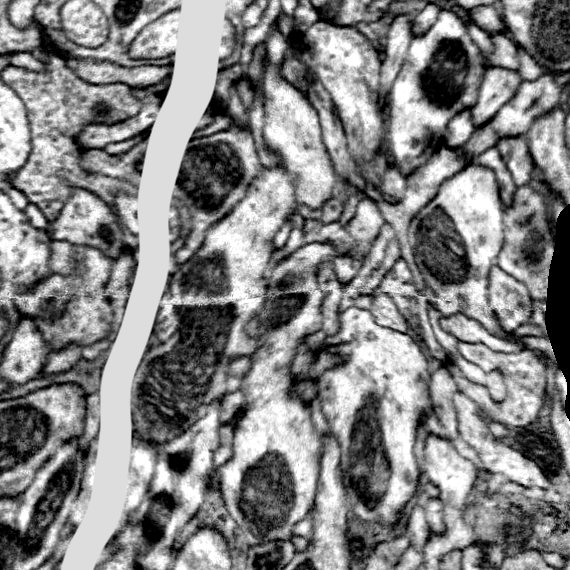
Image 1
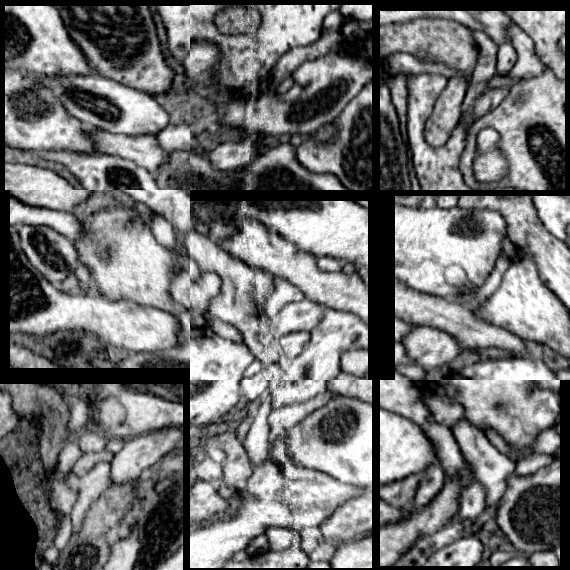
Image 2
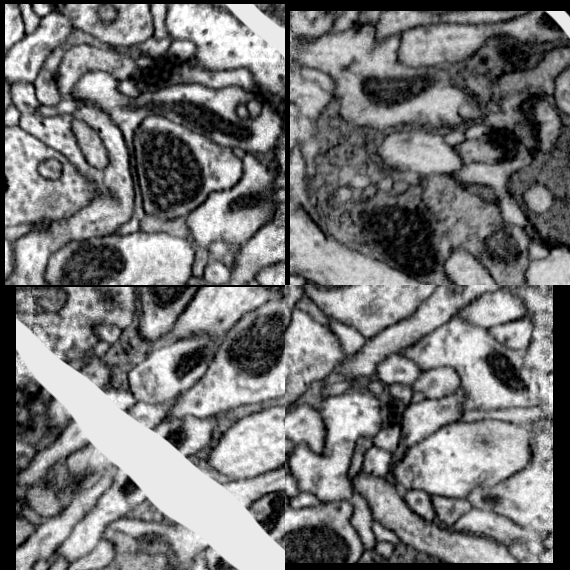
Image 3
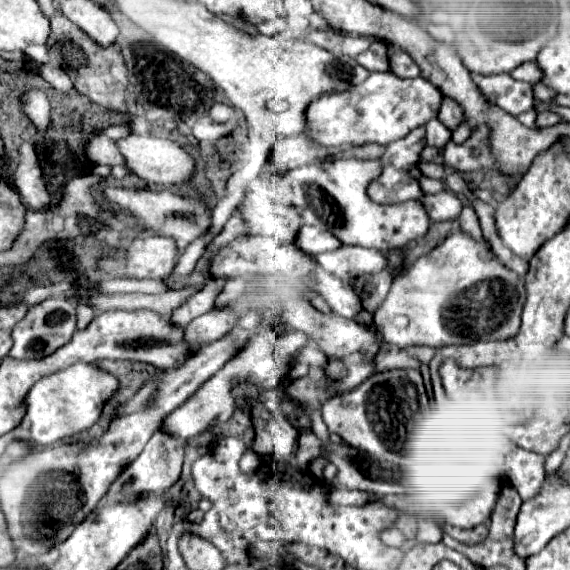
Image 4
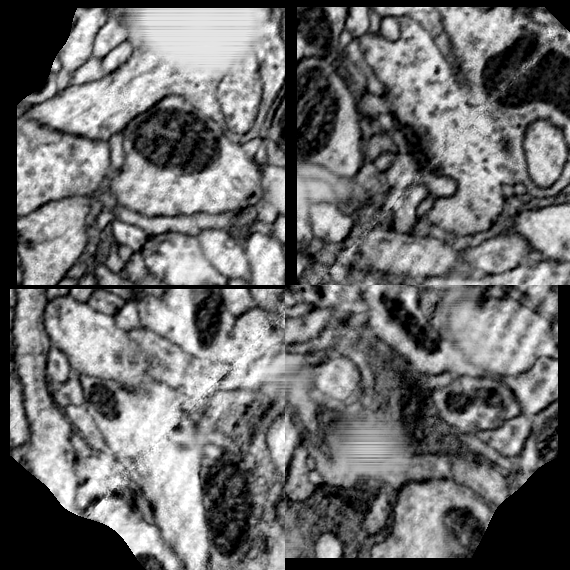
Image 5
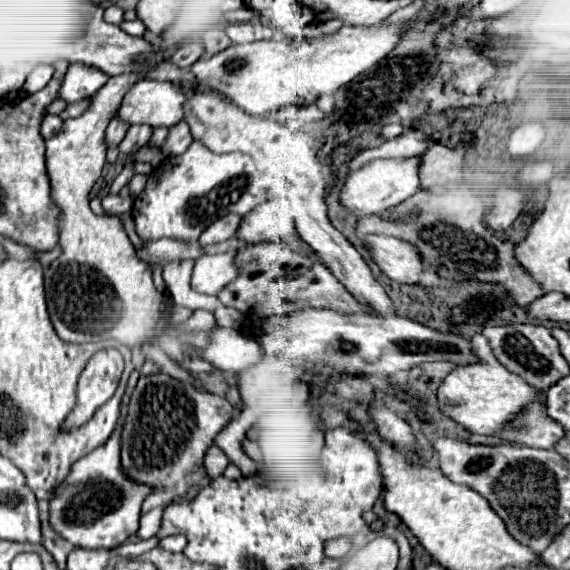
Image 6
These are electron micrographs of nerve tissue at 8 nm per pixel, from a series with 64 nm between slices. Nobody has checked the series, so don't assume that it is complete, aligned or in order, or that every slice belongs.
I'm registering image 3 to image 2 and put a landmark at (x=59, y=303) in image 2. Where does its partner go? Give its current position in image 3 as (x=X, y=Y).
(x=525, y=26)

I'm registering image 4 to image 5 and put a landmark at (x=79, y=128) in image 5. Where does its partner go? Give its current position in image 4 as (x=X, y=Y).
(x=557, y=249)

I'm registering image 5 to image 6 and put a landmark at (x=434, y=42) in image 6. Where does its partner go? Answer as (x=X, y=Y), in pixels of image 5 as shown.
(x=221, y=557)

